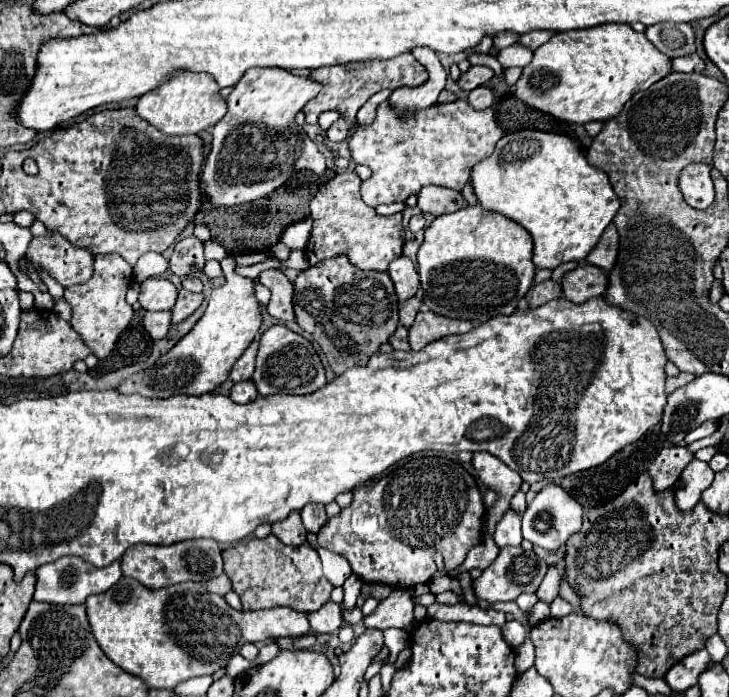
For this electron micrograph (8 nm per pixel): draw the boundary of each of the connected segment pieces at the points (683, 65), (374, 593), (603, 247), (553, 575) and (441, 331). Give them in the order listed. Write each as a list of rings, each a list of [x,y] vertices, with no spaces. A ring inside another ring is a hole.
[[[693,53],[693,55],[687,55],[687,57],[671,59],[671,69],[673,69],[673,71],[685,71],[685,73],[703,71],[703,69],[705,69],[705,63],[701,61],[701,57],[699,57],[697,53]]]
[[[363,583],[363,585],[361,585],[361,595],[373,597],[373,599],[377,599],[377,601],[385,599],[391,591],[393,591],[393,587],[389,587],[389,585],[369,585],[369,583]]]
[[[611,223],[605,229],[605,233],[601,235],[601,241],[589,253],[589,257],[585,257],[585,261],[589,259],[591,265],[601,267],[603,271],[611,271],[611,267],[615,265],[615,259],[617,259],[617,249],[619,249],[619,235],[617,235],[615,225]]]
[[[549,567],[545,579],[541,581],[541,585],[535,591],[535,595],[539,597],[539,601],[551,603],[559,595],[559,581],[561,581],[561,577],[563,577],[563,573],[557,567]]]
[[[423,309],[417,313],[415,323],[409,329],[409,345],[413,351],[419,351],[431,341],[437,341],[453,333],[467,333],[471,329],[473,329],[471,321],[441,317],[429,309]]]

